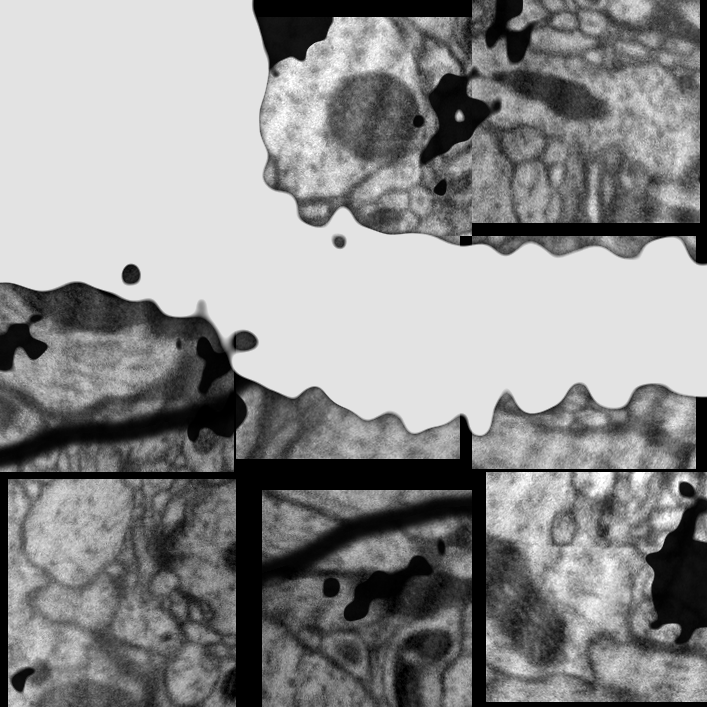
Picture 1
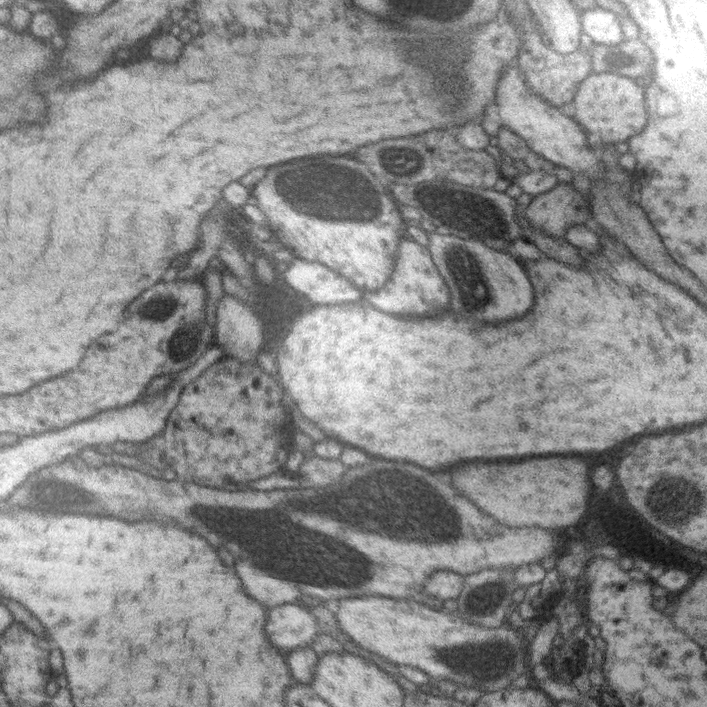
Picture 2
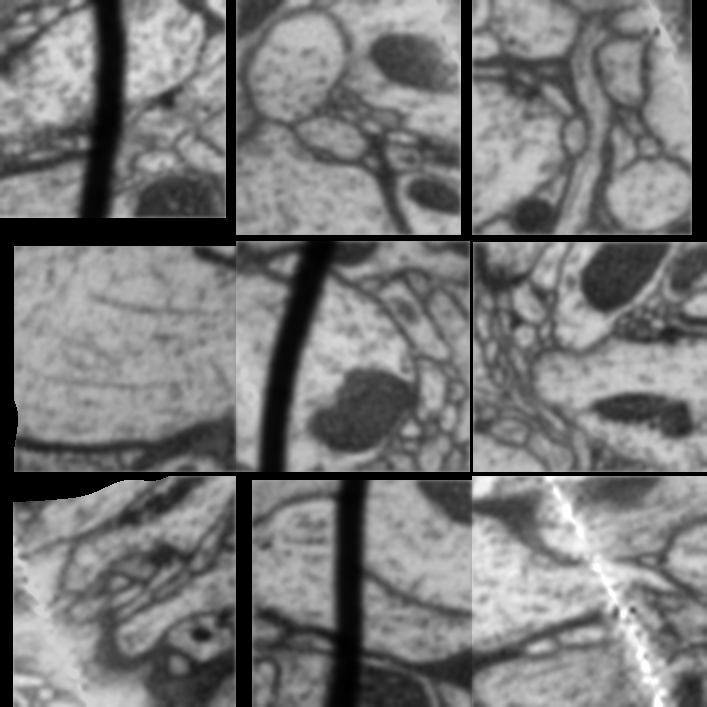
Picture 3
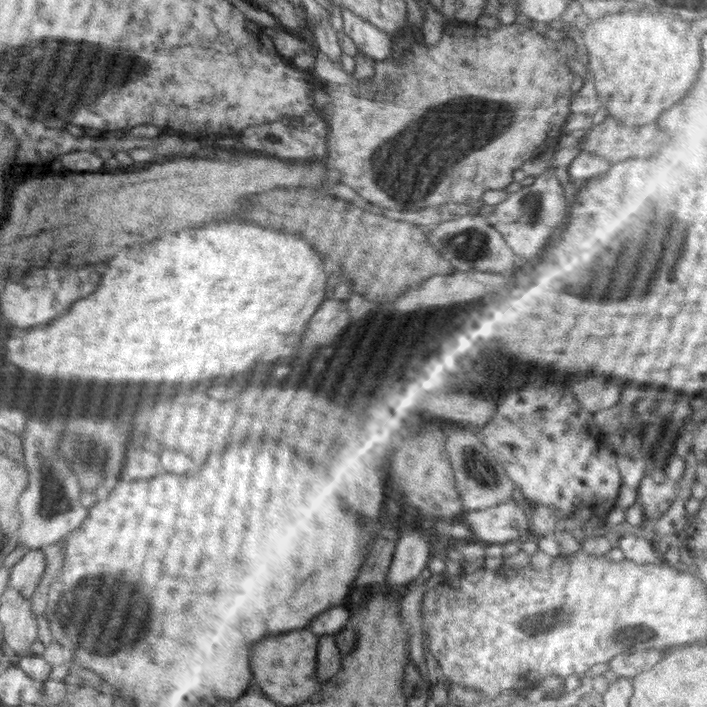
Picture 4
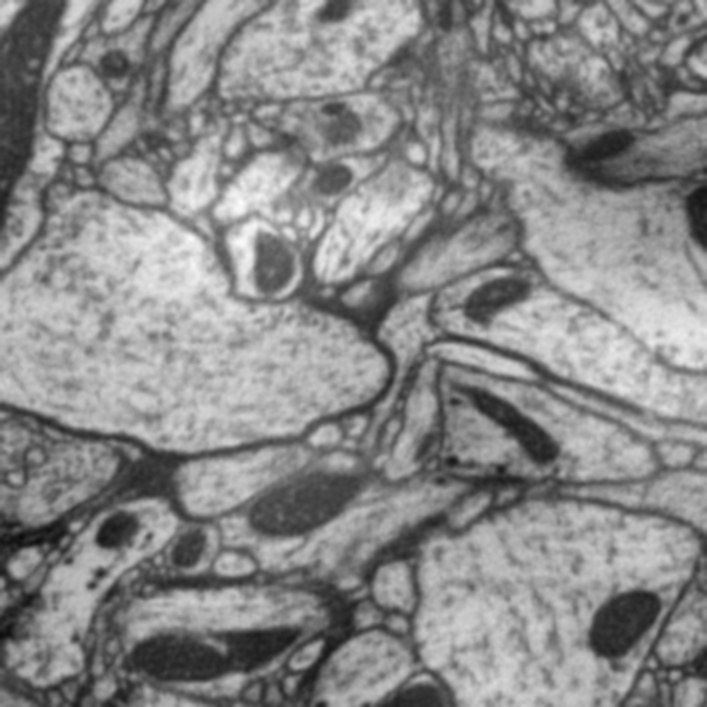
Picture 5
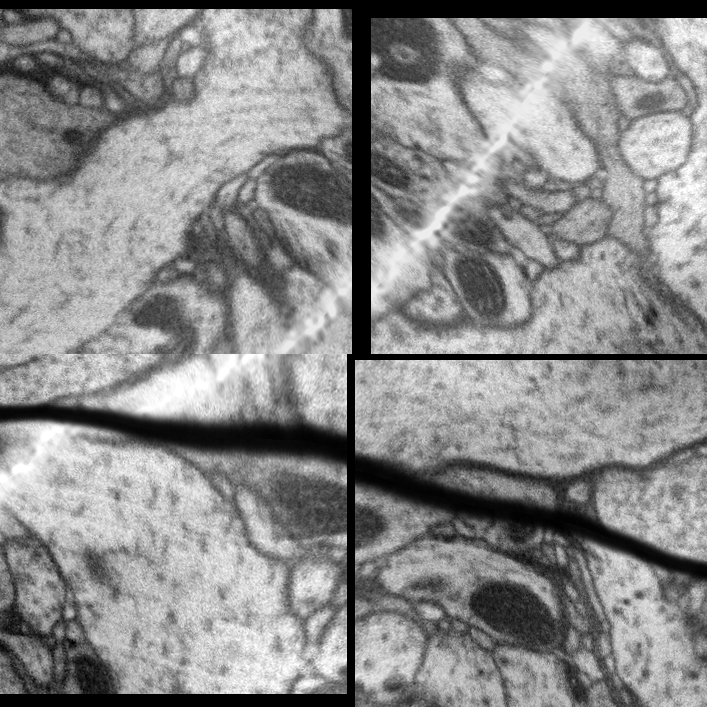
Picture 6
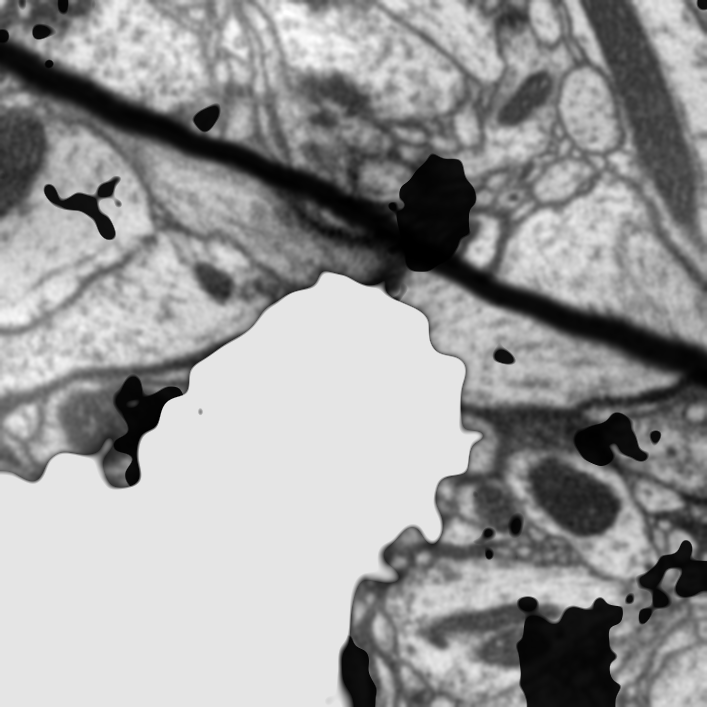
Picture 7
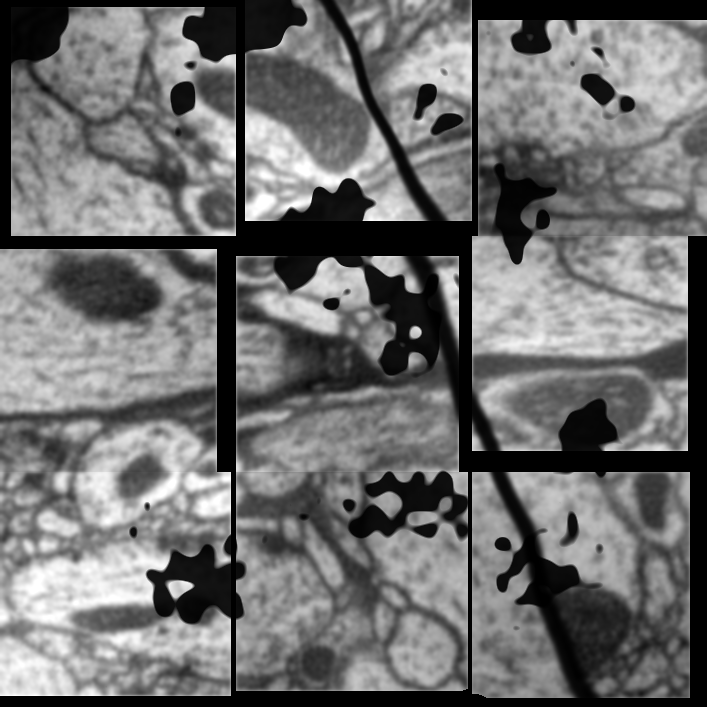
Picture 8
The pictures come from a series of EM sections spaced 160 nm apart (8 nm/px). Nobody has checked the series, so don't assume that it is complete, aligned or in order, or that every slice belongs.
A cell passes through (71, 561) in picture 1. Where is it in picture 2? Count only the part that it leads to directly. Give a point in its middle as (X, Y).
(605, 104)

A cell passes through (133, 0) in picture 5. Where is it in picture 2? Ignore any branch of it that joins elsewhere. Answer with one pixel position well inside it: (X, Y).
(605, 28)

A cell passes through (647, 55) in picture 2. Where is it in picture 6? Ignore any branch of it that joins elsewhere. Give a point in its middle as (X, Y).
(641, 99)

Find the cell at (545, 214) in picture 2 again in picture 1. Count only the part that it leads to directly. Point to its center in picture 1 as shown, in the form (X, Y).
(92, 606)

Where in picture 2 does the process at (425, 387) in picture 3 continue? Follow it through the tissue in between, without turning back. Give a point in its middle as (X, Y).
(18, 661)

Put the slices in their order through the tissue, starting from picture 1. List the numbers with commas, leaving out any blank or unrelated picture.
1, 4, 8, 3, 7, 5, 6, 2

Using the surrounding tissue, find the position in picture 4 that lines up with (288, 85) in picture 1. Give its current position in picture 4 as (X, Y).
(199, 571)

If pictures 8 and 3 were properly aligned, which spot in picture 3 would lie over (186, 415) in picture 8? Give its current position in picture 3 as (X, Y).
(216, 426)

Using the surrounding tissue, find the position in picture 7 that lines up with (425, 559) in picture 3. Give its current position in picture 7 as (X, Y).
(34, 253)

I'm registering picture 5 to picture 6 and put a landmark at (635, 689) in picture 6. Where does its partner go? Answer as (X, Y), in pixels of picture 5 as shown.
(54, 683)

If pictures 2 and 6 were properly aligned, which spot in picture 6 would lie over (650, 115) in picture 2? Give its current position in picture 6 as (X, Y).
(686, 152)

